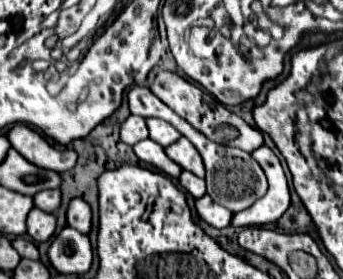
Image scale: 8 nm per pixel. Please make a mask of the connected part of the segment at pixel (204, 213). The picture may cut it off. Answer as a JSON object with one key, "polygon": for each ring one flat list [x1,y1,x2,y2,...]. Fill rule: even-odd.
{"polygon":[[208,194,196,200,196,210,198,210,198,214,200,214,200,218,204,222,208,222,208,224,212,224,216,228,226,228,230,224,232,216,234,216,228,208,216,204]]}

